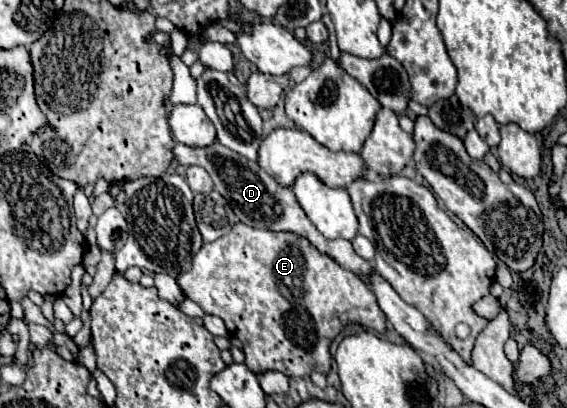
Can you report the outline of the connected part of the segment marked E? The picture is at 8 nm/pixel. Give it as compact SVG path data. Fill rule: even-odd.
M238 222L226 236L200 248L190 272L178 278L178 286L184 296L194 300L206 314L216 314L224 320L230 334L244 344L244 364L254 374L284 368L288 376L308 376L312 370L318 370L318 364L330 364L328 348L346 324L360 324L366 330L386 332L386 316L378 308L372 290L354 272L344 270L306 238L292 232L258 230ZM246 334L252 334L256 340L248 340Z

